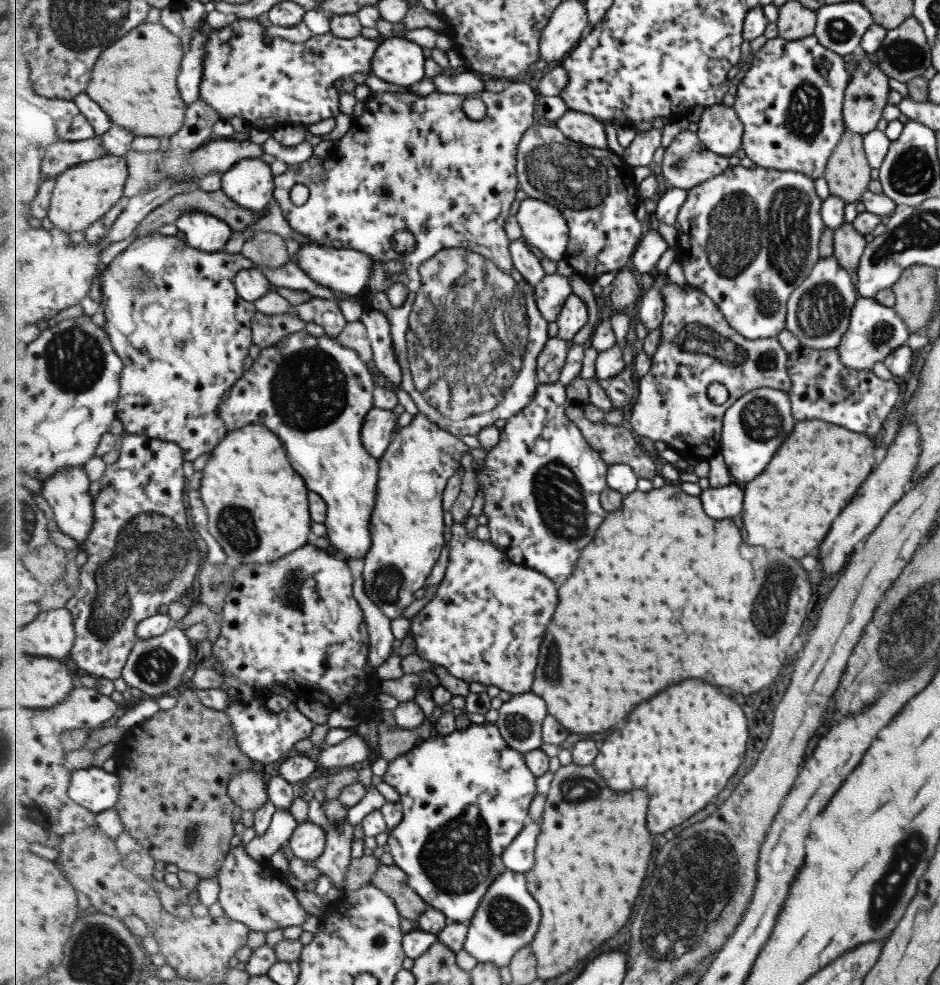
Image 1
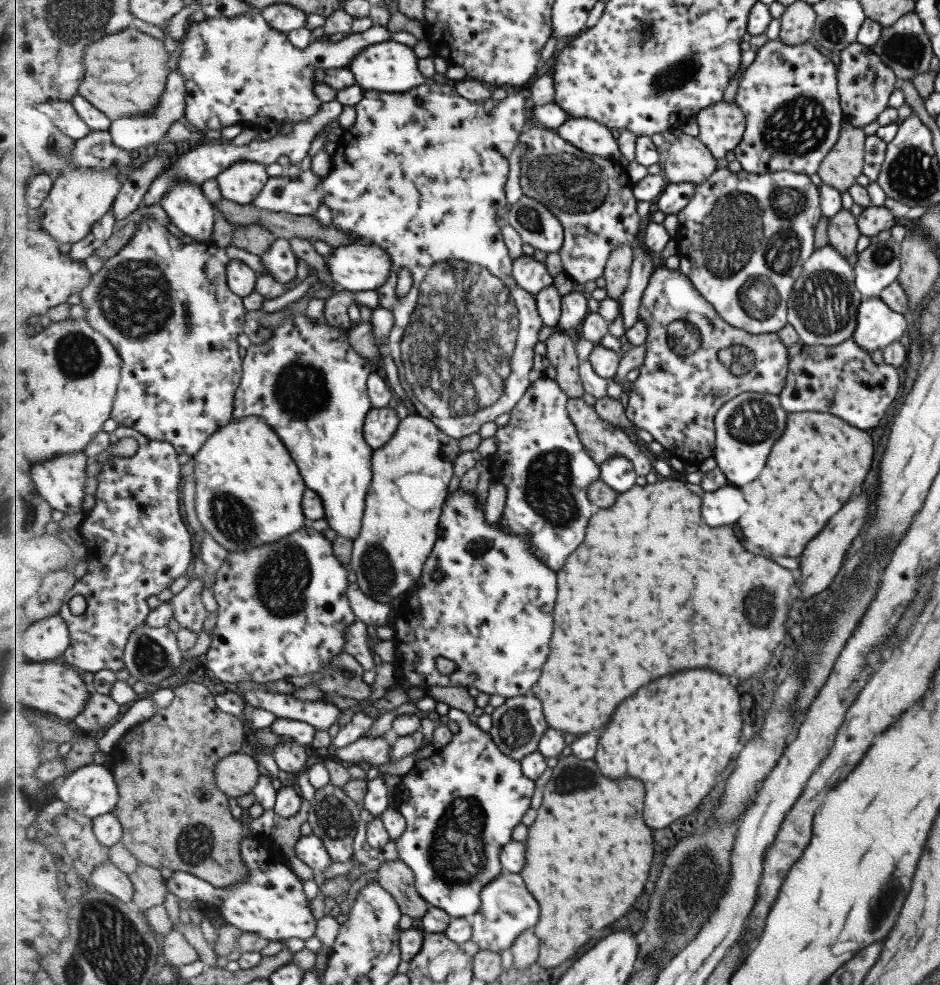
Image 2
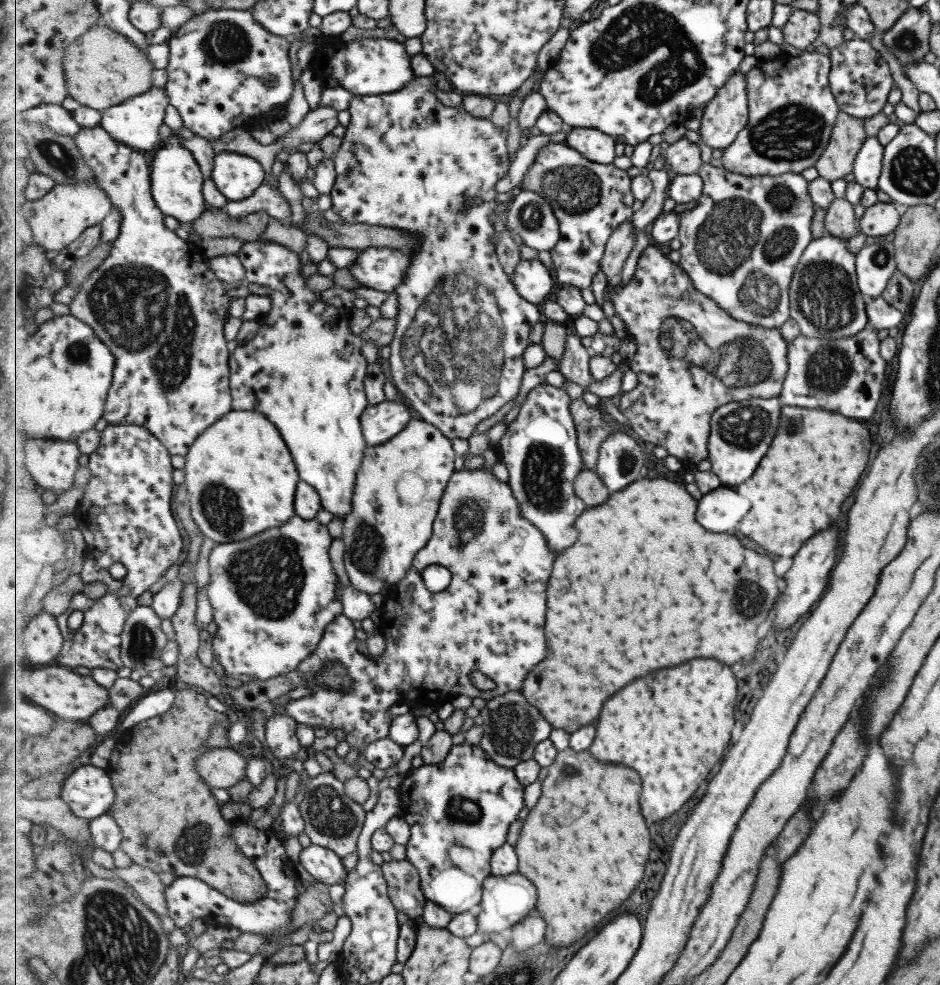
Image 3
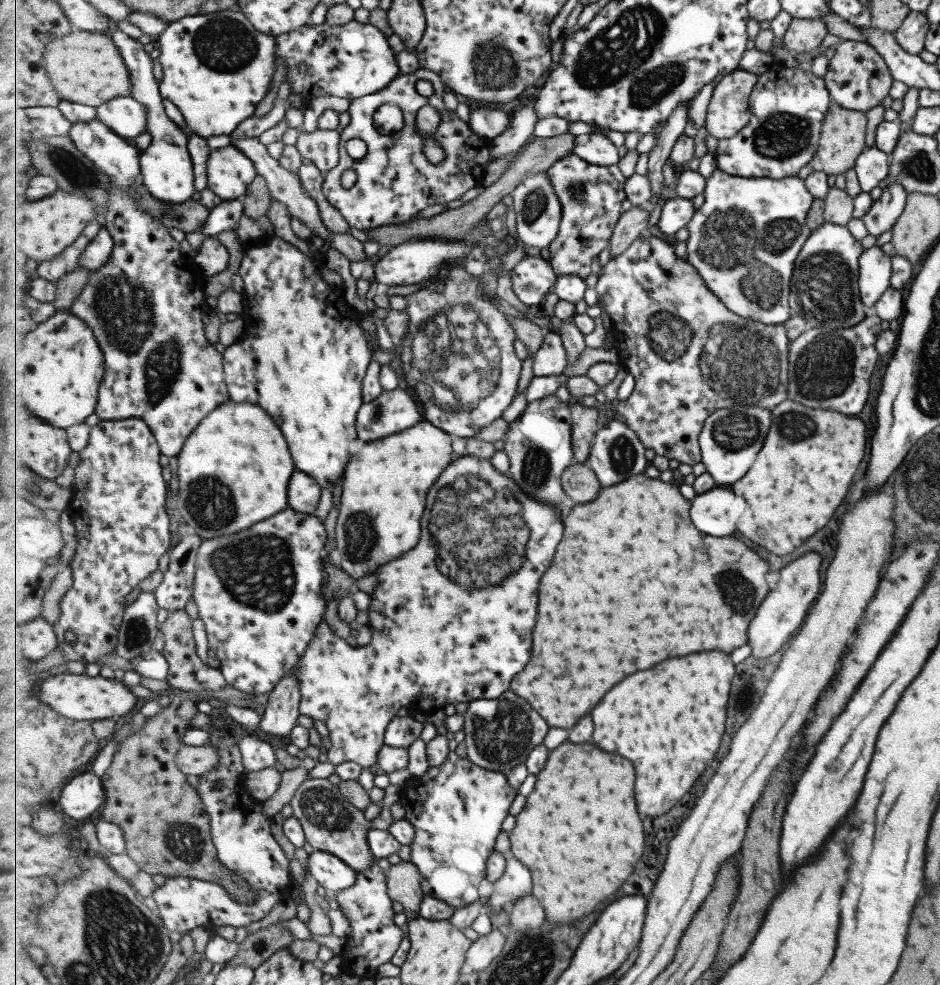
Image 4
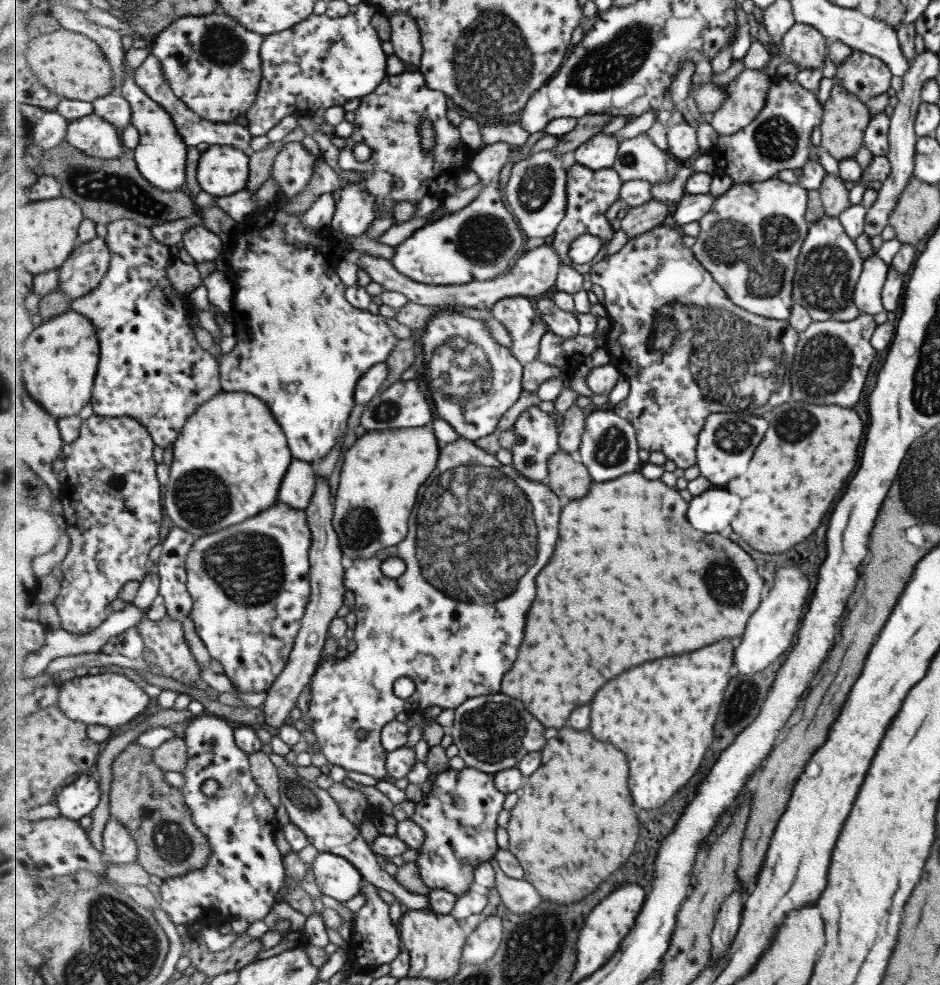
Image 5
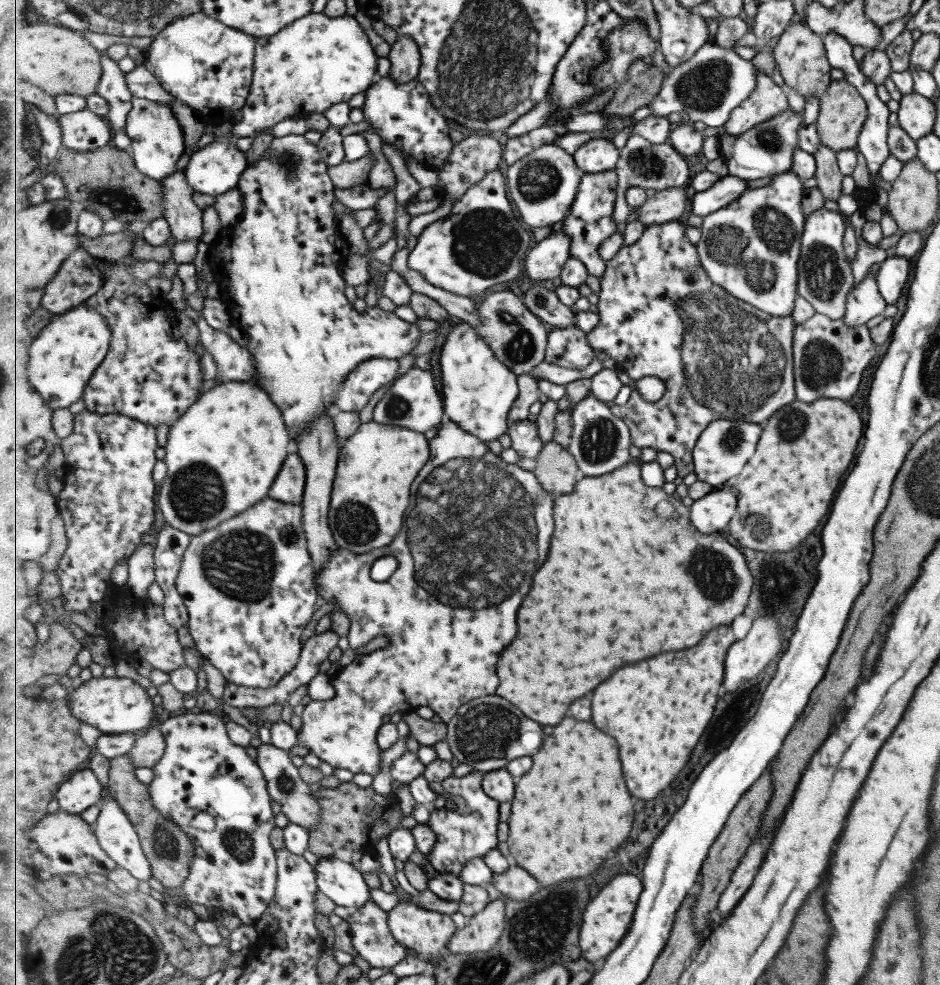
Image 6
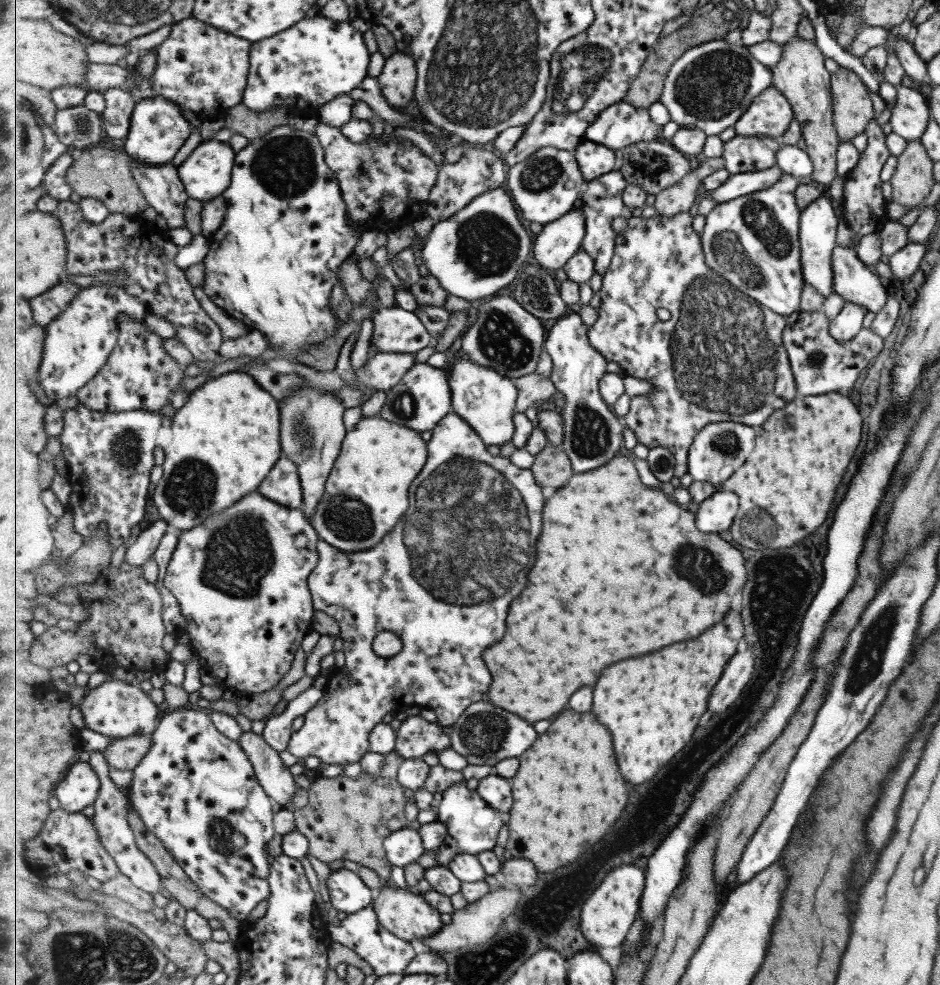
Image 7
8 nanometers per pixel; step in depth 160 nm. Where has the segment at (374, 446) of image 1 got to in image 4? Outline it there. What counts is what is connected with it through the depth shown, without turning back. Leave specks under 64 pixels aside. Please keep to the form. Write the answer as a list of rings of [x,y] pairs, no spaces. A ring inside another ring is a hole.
[[[403,388],[383,391],[375,400],[365,403],[356,420],[359,444],[385,438],[407,430],[423,420],[421,406]]]

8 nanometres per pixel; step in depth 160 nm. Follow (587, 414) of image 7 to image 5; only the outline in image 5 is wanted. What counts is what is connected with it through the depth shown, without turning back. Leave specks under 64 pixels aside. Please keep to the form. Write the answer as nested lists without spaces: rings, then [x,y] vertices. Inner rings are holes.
[[[547,331],[540,344],[538,359],[572,371],[597,348],[597,342],[592,336],[583,336],[579,333],[576,337],[565,338],[553,331]],[[590,408],[582,434],[577,457],[589,469],[595,482],[607,482],[641,470],[644,463],[639,460],[640,443],[636,435],[636,427],[629,419],[615,414],[613,410]]]

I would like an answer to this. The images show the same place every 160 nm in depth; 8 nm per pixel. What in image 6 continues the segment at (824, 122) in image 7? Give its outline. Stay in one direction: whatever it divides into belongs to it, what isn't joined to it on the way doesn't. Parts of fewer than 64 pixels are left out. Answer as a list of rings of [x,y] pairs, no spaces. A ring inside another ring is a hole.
[[[791,22],[778,36],[773,46],[773,59],[779,69],[784,86],[793,89],[801,98],[816,96],[820,99],[829,85],[829,64],[825,60],[825,50],[817,33],[809,30],[803,23]],[[819,143],[817,150],[812,154],[815,163],[816,188],[823,198],[828,198],[834,202],[841,196],[842,174],[838,171],[836,163],[836,151],[828,146]]]

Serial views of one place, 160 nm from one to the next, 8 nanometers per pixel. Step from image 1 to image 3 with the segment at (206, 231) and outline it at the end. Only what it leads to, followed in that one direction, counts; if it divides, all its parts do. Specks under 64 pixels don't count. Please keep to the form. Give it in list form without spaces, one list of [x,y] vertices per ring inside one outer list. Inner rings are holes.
[[[171,134],[163,144],[156,150],[154,159],[150,165],[153,197],[157,206],[166,215],[172,216],[180,224],[193,226],[205,209],[204,183],[205,175],[200,169],[200,163],[196,161],[195,155],[184,145],[184,139]]]

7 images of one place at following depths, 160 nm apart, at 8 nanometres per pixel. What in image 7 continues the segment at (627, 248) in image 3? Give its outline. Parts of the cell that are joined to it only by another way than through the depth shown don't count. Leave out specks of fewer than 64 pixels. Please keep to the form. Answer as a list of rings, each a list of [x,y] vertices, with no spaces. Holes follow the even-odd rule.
[[[722,156],[719,158],[706,157],[701,164],[693,167],[686,178],[655,196],[654,207],[658,210],[658,214],[675,217],[676,214],[687,213],[687,210],[691,210],[693,204],[697,202],[699,188],[703,187],[703,181],[725,167],[726,160]]]

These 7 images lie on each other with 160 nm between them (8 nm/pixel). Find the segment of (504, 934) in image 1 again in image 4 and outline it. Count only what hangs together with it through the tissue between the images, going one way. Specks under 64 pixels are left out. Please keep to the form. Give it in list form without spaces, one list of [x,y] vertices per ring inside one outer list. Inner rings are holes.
[[[515,856],[507,862],[505,874],[494,883],[495,889],[489,899],[485,899],[491,906],[491,915],[508,913],[520,898],[533,892],[533,876],[527,865]]]

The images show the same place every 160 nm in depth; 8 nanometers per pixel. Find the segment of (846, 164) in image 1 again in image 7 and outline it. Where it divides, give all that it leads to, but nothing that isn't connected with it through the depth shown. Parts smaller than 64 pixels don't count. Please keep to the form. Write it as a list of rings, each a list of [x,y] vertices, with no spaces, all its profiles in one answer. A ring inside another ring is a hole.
[[[843,66],[833,74],[832,92],[832,120],[838,139],[850,141],[873,119],[869,94],[861,80]]]

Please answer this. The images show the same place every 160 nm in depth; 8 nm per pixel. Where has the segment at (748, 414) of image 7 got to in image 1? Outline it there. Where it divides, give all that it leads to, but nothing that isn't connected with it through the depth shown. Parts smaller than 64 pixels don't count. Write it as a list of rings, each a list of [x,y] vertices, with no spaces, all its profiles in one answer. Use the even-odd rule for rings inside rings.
[[[669,281],[667,285],[664,286],[664,321],[661,324],[661,338],[658,344],[655,354],[652,356],[652,367],[651,370],[645,375],[640,377],[638,380],[638,397],[635,399],[635,403],[631,406],[630,414],[630,424],[639,436],[644,436],[651,439],[653,442],[664,442],[669,448],[677,451],[679,455],[685,460],[711,460],[722,448],[722,434],[723,434],[723,420],[725,413],[739,398],[745,396],[748,392],[752,390],[757,390],[758,388],[774,388],[775,390],[782,390],[787,392],[791,388],[791,379],[788,377],[787,364],[789,362],[788,352],[786,352],[780,345],[776,337],[762,338],[753,340],[747,338],[743,334],[739,334],[737,330],[733,329],[729,322],[726,320],[725,315],[721,312],[720,307],[717,303],[708,295],[705,291],[699,290],[692,285],[686,284],[683,286],[678,286],[673,282]],[[713,382],[718,382],[724,385],[728,392],[729,397],[725,403],[721,405],[715,405],[709,396],[707,396],[707,388],[709,384]]]

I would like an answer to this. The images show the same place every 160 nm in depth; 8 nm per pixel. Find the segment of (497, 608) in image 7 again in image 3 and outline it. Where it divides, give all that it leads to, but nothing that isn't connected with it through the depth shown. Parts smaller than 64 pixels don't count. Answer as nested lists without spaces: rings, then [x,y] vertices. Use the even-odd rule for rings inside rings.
[[[462,468],[456,471],[441,497],[432,540],[417,554],[411,572],[395,588],[399,606],[383,605],[379,629],[386,641],[386,648],[382,655],[377,657],[367,653],[361,637],[357,635],[357,622],[345,616],[337,617],[325,632],[317,652],[298,668],[304,678],[310,680],[305,686],[312,693],[291,700],[283,707],[274,707],[273,714],[285,713],[297,722],[313,727],[340,728],[344,731],[348,746],[356,748],[363,757],[372,742],[390,736],[394,716],[389,714],[389,710],[395,704],[424,707],[453,702],[457,696],[490,701],[511,691],[522,692],[527,674],[547,658],[547,582],[557,556],[559,552],[549,548],[545,534],[524,517],[520,502],[508,482],[501,482],[491,469]],[[433,564],[445,566],[453,573],[451,585],[443,592],[431,592],[425,586],[423,571]],[[333,661],[341,661],[345,665],[354,680],[354,689],[344,691],[314,683],[314,676]],[[475,670],[490,678],[495,684],[494,689],[479,690],[471,680],[471,672]]]

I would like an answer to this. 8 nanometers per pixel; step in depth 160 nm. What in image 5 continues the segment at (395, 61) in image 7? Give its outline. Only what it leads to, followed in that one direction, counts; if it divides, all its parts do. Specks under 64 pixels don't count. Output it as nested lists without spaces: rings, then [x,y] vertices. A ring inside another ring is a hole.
[[[398,12],[390,17],[390,21],[392,22],[390,42],[394,46],[394,55],[407,65],[407,71],[419,70],[424,55],[424,43],[416,19],[411,14]]]

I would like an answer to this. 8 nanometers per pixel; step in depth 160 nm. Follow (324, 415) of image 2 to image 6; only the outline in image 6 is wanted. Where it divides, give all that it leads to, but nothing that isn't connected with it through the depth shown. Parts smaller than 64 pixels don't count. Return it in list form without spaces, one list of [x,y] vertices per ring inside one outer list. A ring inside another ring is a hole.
[[[292,134],[283,138],[274,138],[269,150],[264,152],[264,155],[254,163],[249,162],[248,169],[244,172],[241,178],[239,191],[243,193],[245,201],[245,212],[243,216],[233,224],[227,224],[221,227],[218,235],[212,243],[208,245],[208,254],[206,262],[211,268],[214,280],[218,282],[225,291],[227,298],[227,306],[229,306],[229,314],[233,325],[243,330],[249,338],[247,348],[255,357],[258,374],[254,380],[249,382],[263,387],[271,398],[281,407],[284,414],[284,419],[289,426],[292,438],[299,435],[308,436],[308,426],[313,422],[324,417],[325,413],[336,411],[334,406],[334,398],[336,392],[340,389],[340,384],[348,377],[348,374],[356,369],[357,365],[368,361],[372,358],[388,358],[397,359],[405,358],[407,354],[411,354],[419,342],[421,342],[421,330],[417,324],[409,324],[405,320],[401,320],[394,311],[388,312],[374,306],[366,313],[357,312],[356,307],[347,300],[345,296],[345,280],[341,276],[339,266],[345,262],[345,258],[349,256],[350,249],[346,239],[340,232],[340,225],[333,204],[339,201],[336,197],[336,187],[329,174],[328,162],[321,156],[318,145],[311,144],[305,136],[300,134]]]

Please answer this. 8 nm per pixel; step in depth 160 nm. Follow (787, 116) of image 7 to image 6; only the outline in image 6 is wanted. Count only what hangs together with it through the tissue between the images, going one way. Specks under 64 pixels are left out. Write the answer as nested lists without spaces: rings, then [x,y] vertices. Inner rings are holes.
[[[757,72],[757,89],[744,105],[733,111],[729,123],[723,127],[734,137],[744,135],[755,125],[771,121],[785,109],[787,100],[783,90],[773,84],[771,76]]]

